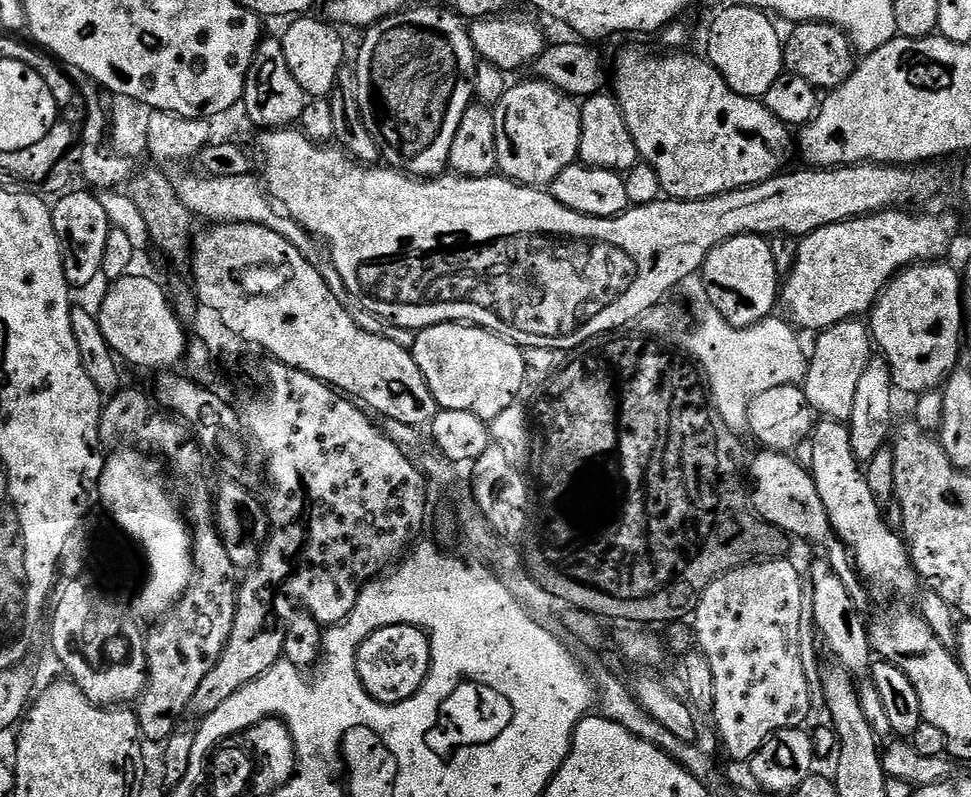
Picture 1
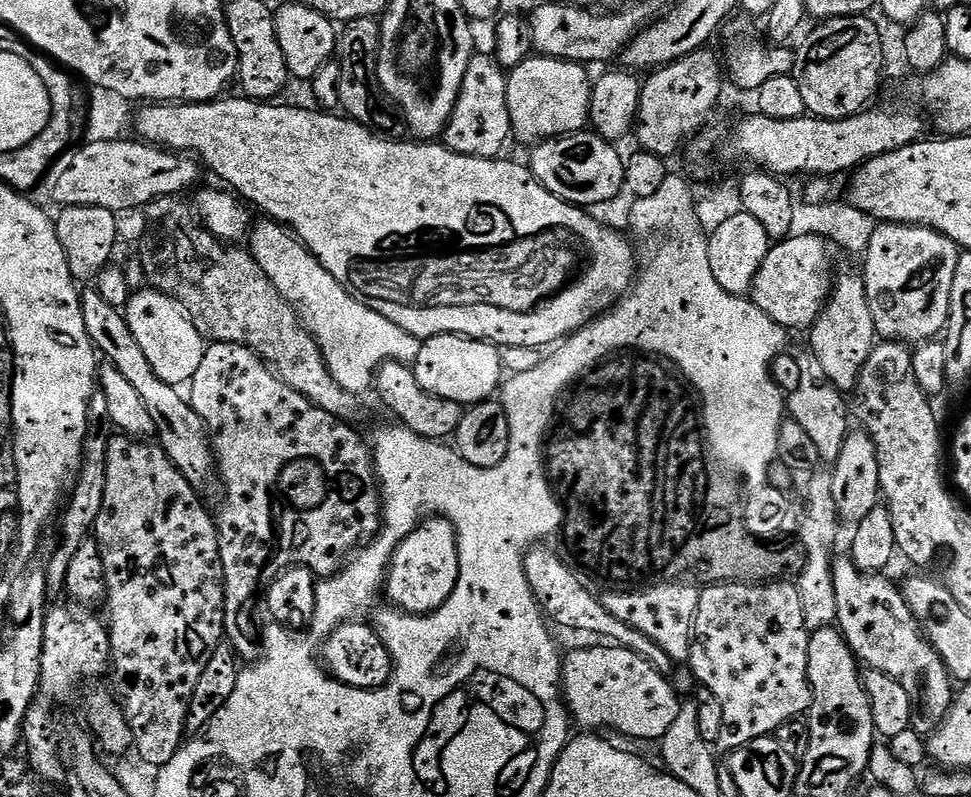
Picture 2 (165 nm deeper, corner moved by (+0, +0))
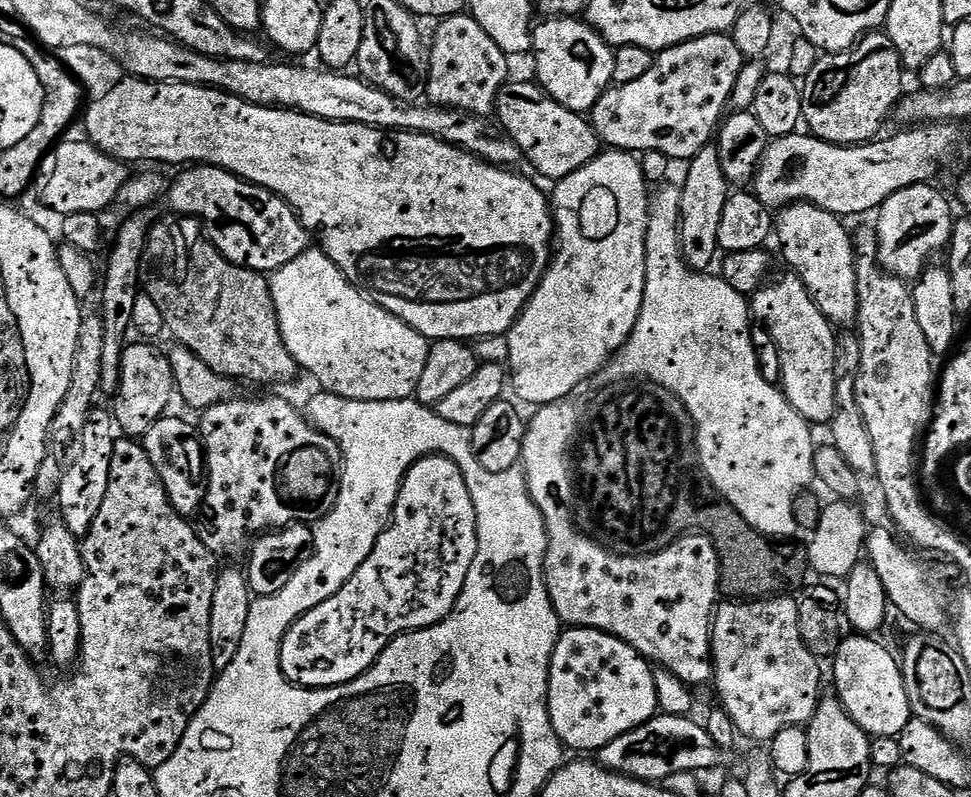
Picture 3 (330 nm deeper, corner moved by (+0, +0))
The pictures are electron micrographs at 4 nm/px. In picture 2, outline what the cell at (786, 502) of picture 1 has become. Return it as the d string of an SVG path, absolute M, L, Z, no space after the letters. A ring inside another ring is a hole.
M837 555L833 559L832 576L834 599L837 603L835 623L838 625L840 633L844 635L844 641L848 643L850 650L861 665L867 666L873 672L881 672L894 678L894 682L898 682L898 686L902 686L902 690L906 690L906 694L910 694L914 705L915 727L921 733L931 733L936 725L943 724L944 715L952 706L954 681L949 676L948 669L940 661L940 655L934 650L934 646L925 638L910 606L906 606L903 591L897 585L895 588L887 580L887 575L861 572L859 566L847 555Z

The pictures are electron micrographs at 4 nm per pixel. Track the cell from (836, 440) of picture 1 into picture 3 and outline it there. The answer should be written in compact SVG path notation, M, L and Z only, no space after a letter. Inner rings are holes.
M787 274L769 279L750 297L750 316L764 327L780 355L779 387L784 397L813 426L831 425L835 418L835 346L837 329L818 310L799 276Z

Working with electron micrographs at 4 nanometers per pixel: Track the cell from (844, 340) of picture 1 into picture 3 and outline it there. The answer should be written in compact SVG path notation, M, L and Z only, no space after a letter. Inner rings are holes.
M787 204L774 216L774 236L780 239L784 260L799 276L814 298L818 310L834 326L856 324L858 286L856 285L856 245L851 231L844 229L845 221L813 204Z

